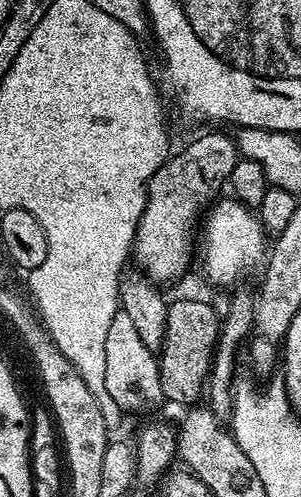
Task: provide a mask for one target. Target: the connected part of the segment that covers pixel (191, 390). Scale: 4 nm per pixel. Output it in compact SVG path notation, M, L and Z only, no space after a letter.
M176 300L168 304L168 321L166 322L166 334L164 346L158 353L160 367L161 390L165 401L173 400L176 404L191 405L201 399L202 389L205 387L212 370L213 352L216 349L216 341L219 338L221 317L204 300Z

